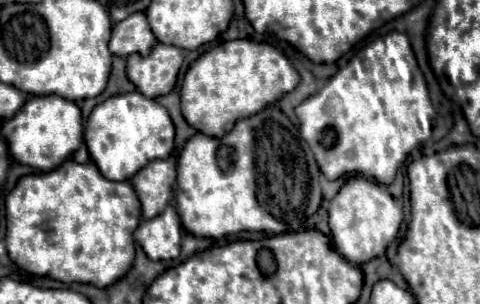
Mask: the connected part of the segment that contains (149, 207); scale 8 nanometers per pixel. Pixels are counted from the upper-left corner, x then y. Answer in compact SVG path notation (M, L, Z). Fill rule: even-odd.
M156 159L132 177L132 187L142 203L144 219L152 219L170 203L176 181L176 159Z

